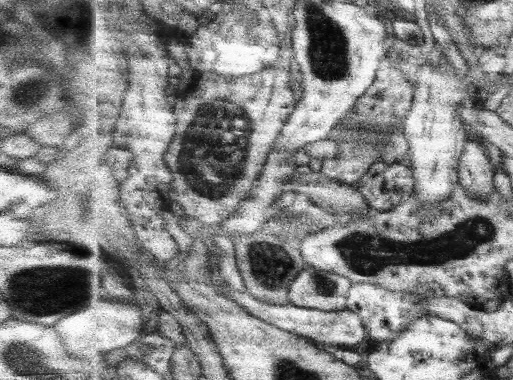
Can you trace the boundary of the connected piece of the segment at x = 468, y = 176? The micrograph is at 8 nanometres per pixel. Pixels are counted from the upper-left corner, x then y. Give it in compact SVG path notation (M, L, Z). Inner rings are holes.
M470 138L464 154L460 157L459 184L476 197L487 198L496 192L494 172L496 166L490 162L486 148Z

